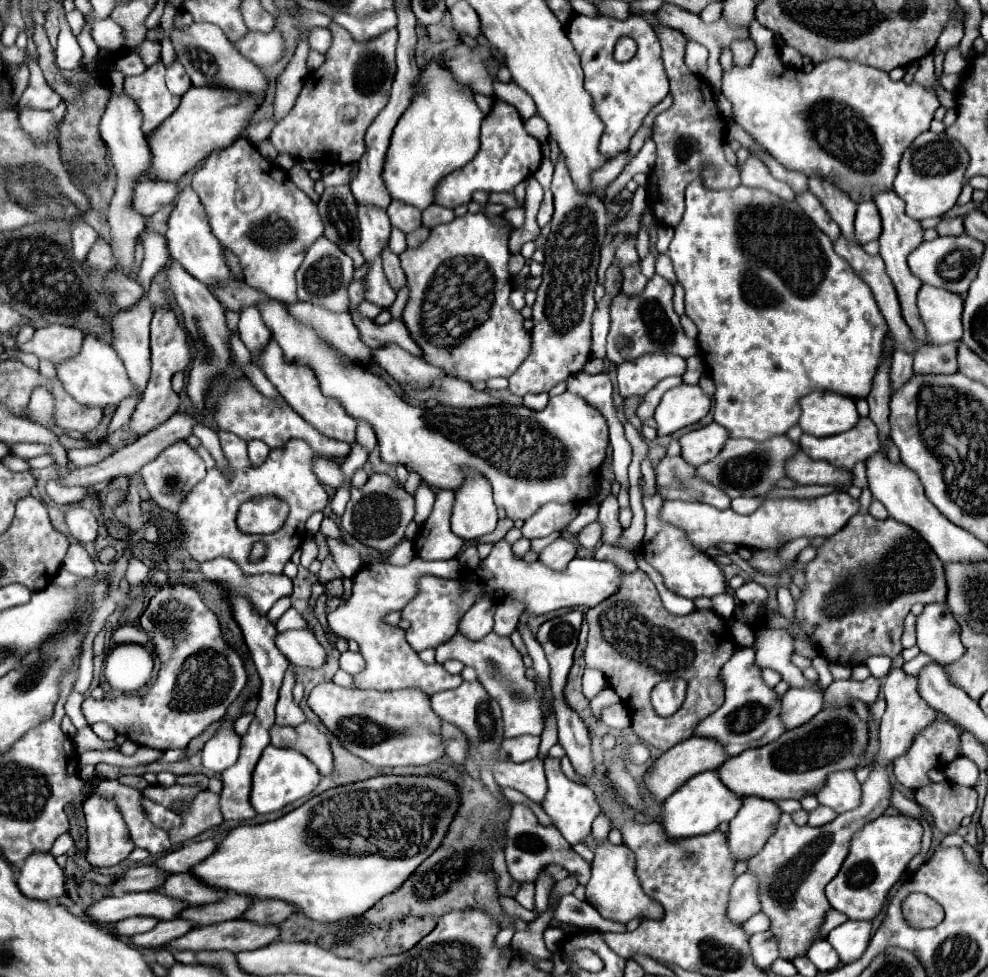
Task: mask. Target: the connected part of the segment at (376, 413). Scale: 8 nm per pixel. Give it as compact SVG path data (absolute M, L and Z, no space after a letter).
M268 300L258 304L264 322L268 328L272 328L272 336L278 340L280 348L284 350L284 356L290 362L300 362L304 366L310 366L318 380L324 396L336 398L342 402L346 412L354 418L364 418L374 426L374 432L378 436L380 444L380 456L388 464L404 464L408 470L418 472L424 482L432 488L440 490L456 490L464 482L464 468L472 468L480 472L494 488L494 502L496 506L502 506L512 520L528 520L538 508L542 508L548 502L568 504L568 502L586 502L588 500L588 488L598 482L598 470L602 460L606 458L608 450L608 424L604 416L592 408L584 398L564 392L560 396L552 396L548 406L540 412L530 410L526 406L512 406L512 404L500 404L500 406L488 406L488 408L454 408L454 406L436 406L426 412L424 408L412 406L404 402L380 376L376 376L368 368L360 366L342 366L332 350L326 348L326 342L318 338L314 328L298 322L294 316L288 314L284 304L276 300Z

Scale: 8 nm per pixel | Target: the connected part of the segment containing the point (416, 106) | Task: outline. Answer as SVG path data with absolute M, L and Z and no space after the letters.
M430 64L426 70L422 70L420 76L420 92L416 92L414 102L410 104L410 108L402 114L402 118L398 120L392 140L390 140L390 148L386 152L386 160L384 160L384 186L388 188L390 198L400 200L404 204L416 206L418 210L426 210L432 202L434 202L434 194L436 194L436 186L440 184L440 180L444 176L448 176L450 172L466 166L480 150L480 122L484 118L484 114L480 112L480 108L476 106L474 98L472 98L472 88L458 84L444 66L440 64Z

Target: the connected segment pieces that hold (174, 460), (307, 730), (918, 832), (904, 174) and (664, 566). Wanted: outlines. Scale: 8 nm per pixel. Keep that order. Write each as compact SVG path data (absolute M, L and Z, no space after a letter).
M178 440L178 442L170 444L168 448L164 448L152 462L144 464L140 468L140 474L142 474L144 484L146 484L148 492L152 494L154 502L160 508L178 512L182 498L192 490L192 486L196 486L206 476L206 466L204 466L204 460L198 456L198 452L186 444L186 440L184 442Z
M304 722L300 726L272 726L270 730L272 746L276 748L288 748L304 754L320 774L330 774L334 768L332 752L328 746L326 734L322 734L314 724Z
M880 816L874 822L866 824L860 832L856 832L852 838L848 858L844 860L838 876L826 886L826 898L832 904L832 908L838 912L844 912L850 920L872 920L882 910L888 890L898 882L908 862L920 852L922 834L924 834L922 824L908 816Z
M928 130L920 134L904 152L900 172L894 180L894 192L906 202L906 214L914 220L924 220L948 212L962 192L968 162L970 160L964 146L956 140L950 140L944 132L934 134Z
M644 496L644 508L646 508L646 536L642 542L644 558L662 574L666 588L678 596L692 600L698 596L712 598L716 594L722 594L726 590L724 572L710 556L692 548L688 536L684 536L680 528L676 528L674 524L664 524L664 520L660 520L662 504L664 500L660 496L652 496L652 498Z

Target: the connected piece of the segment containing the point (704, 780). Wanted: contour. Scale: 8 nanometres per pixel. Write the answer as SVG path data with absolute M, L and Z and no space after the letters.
M702 772L692 776L682 788L678 788L670 798L666 798L662 816L658 822L664 826L670 838L688 838L688 836L702 836L714 832L722 822L730 822L742 806L742 798L732 794L720 780L718 772Z

